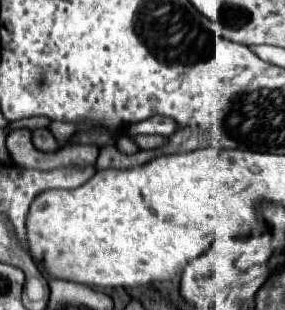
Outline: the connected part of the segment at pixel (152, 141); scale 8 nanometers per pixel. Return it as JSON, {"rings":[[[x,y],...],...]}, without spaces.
{"rings":[[[138,136],[138,138],[134,138],[135,143],[140,146],[140,148],[158,148],[158,146],[162,146],[162,142],[164,142],[166,138],[160,138],[160,136]]]}

